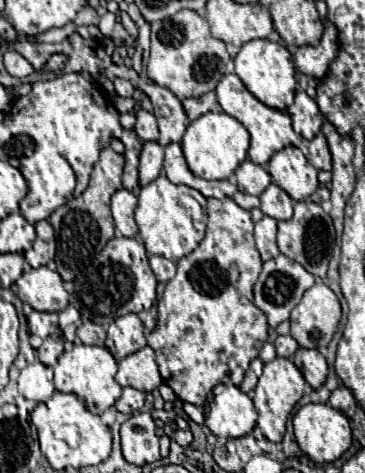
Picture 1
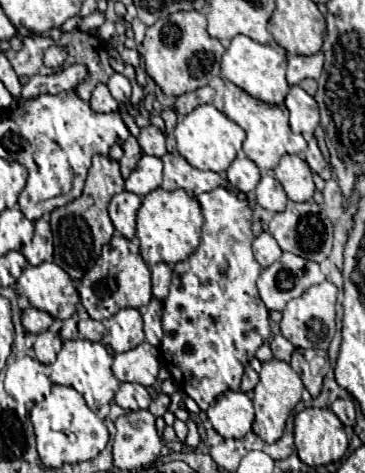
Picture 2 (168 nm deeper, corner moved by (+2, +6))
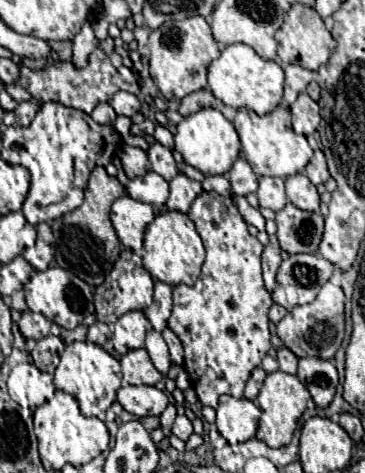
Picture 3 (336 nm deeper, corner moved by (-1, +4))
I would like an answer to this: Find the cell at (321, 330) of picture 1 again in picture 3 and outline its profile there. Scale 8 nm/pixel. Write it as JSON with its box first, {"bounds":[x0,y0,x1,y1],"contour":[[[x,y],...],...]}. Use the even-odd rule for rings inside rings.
{"bounds":[276,281,344,359],"contour":[[[328,281],[312,303],[298,305],[292,311],[288,311],[286,317],[276,325],[276,333],[296,357],[308,355],[308,357],[332,359],[344,339],[344,293],[342,289]]]}

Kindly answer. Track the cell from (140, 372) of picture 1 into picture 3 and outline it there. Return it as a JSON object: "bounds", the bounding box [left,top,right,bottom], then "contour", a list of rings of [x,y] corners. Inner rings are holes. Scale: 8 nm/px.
{"bounds":[120,349,162,385],"contour":[[[146,349],[128,351],[120,359],[122,375],[130,385],[156,385],[162,379],[162,373],[154,367]]]}

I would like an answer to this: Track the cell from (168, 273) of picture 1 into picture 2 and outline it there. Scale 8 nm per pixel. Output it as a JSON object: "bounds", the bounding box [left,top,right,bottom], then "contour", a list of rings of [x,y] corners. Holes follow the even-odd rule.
{"bounds":[151,263,171,303],"contour":[[[157,263],[157,265],[151,265],[151,273],[153,273],[153,297],[163,303],[163,299],[169,293],[171,267],[165,263]]]}

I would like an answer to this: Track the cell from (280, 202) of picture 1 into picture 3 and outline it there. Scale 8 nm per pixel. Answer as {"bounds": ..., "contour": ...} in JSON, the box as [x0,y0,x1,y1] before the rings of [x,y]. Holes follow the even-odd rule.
{"bounds":[256,177,286,211],"contour":[[[260,177],[260,187],[256,191],[260,207],[268,207],[272,211],[280,211],[286,205],[284,179],[280,177]]]}

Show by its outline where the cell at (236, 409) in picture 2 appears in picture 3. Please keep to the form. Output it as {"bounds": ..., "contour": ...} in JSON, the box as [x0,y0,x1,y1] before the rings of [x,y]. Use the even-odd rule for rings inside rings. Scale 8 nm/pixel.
{"bounds":[216,395,260,443],"contour":[[[230,395],[220,397],[216,409],[216,427],[228,443],[244,443],[256,435],[260,409],[250,399],[236,399]]]}

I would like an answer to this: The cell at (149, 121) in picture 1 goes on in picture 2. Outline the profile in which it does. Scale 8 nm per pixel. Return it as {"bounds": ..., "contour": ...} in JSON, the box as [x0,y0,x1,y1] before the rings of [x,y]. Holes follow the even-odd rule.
{"bounds":[139,125,167,159],"contour":[[[153,125],[141,129],[139,145],[141,145],[145,155],[155,155],[155,157],[161,159],[167,153],[167,149],[165,149],[165,135]]]}

